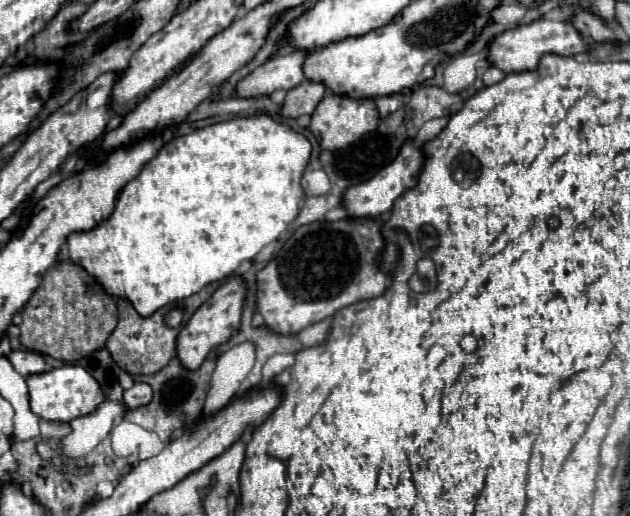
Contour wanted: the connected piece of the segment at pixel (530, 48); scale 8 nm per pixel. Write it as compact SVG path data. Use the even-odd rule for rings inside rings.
M537 19L529 25L519 25L515 29L505 31L503 35L495 37L489 45L489 61L505 73L515 71L535 71L541 55L557 53L557 55L577 55L587 53L589 45L585 43L583 35L573 27L569 21L551 21L551 19Z

